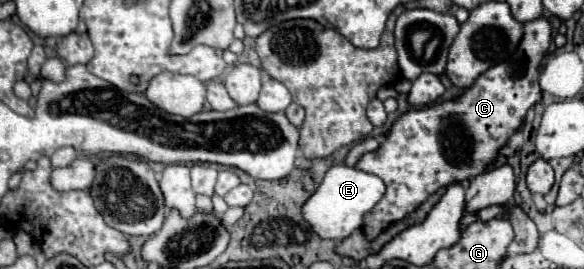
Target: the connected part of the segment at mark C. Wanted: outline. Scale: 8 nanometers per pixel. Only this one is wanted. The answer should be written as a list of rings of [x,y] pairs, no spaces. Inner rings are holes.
[[[545,18],[525,22],[519,56],[491,66],[471,88],[453,100],[405,112],[393,122],[385,142],[375,152],[361,156],[355,166],[363,172],[377,174],[387,186],[387,194],[363,218],[367,240],[377,238],[389,224],[411,214],[439,188],[487,172],[487,166],[497,160],[519,116],[525,116],[527,110],[541,100],[539,68],[549,44],[551,26]]]

